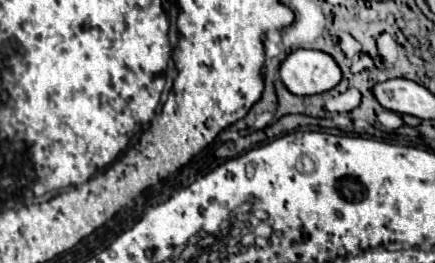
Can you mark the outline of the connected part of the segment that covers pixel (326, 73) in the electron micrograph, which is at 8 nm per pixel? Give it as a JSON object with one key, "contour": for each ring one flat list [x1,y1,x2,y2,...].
{"contour":[[295,50,281,64,281,80,297,96,321,94,341,82,341,68,321,50]]}

